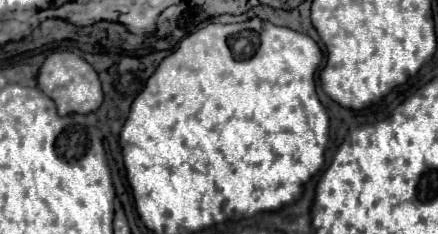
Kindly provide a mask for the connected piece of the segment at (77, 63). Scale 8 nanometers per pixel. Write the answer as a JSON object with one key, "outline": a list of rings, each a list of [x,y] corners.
{"outline":[[[54,51],[46,57],[38,71],[38,87],[56,103],[58,115],[68,113],[92,113],[102,105],[102,85],[98,79],[98,73],[88,65],[82,57],[78,57],[72,51]]]}

